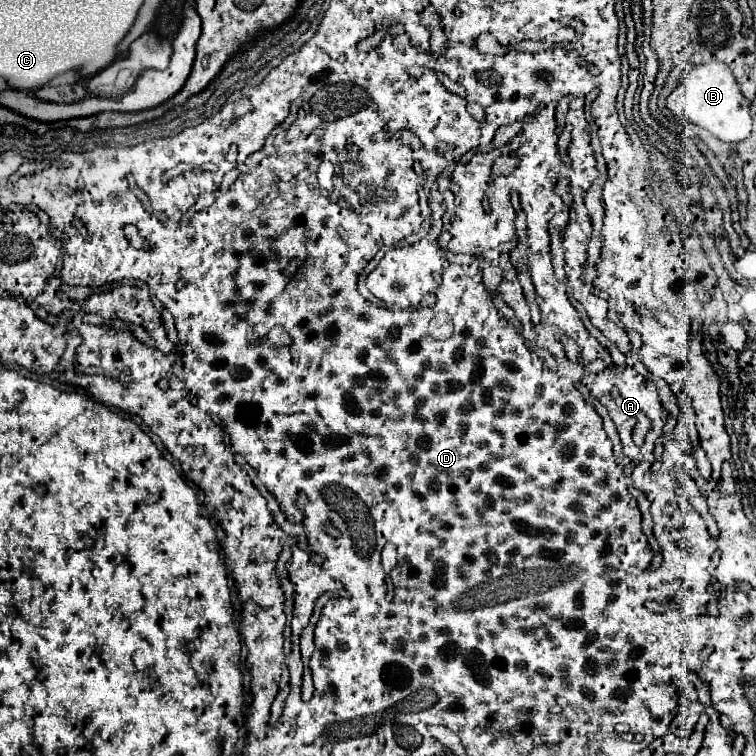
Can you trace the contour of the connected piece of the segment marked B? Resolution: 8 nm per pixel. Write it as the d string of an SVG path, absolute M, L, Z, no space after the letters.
M710 61L704 65L694 65L686 71L676 85L676 89L668 95L666 107L684 119L690 119L694 125L708 129L714 137L728 143L738 143L746 139L752 131L752 117L750 117L750 103L742 95L730 67L720 61Z

